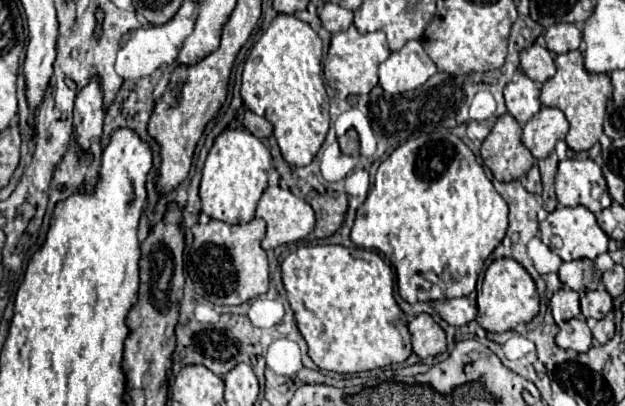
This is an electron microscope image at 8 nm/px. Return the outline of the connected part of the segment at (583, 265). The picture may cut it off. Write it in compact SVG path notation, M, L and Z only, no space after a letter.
M578 259L570 263L562 263L558 275L560 275L560 281L574 291L594 289L598 285L598 271L592 259Z

